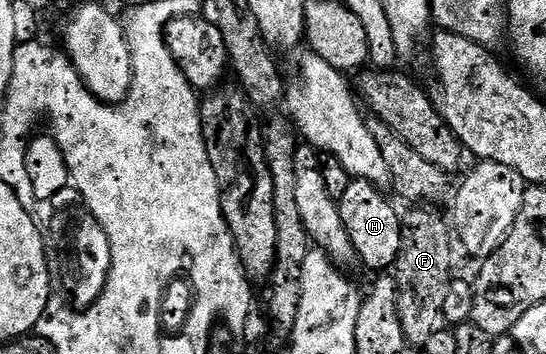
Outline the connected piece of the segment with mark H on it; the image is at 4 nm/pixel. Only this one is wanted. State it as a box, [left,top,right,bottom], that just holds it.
[338,178,401,273]

